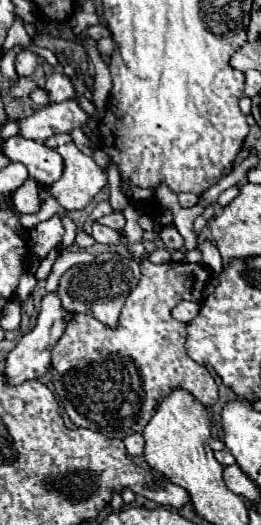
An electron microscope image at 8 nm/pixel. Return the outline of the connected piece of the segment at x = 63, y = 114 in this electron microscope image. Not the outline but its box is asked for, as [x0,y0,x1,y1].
[19,99,87,143]

